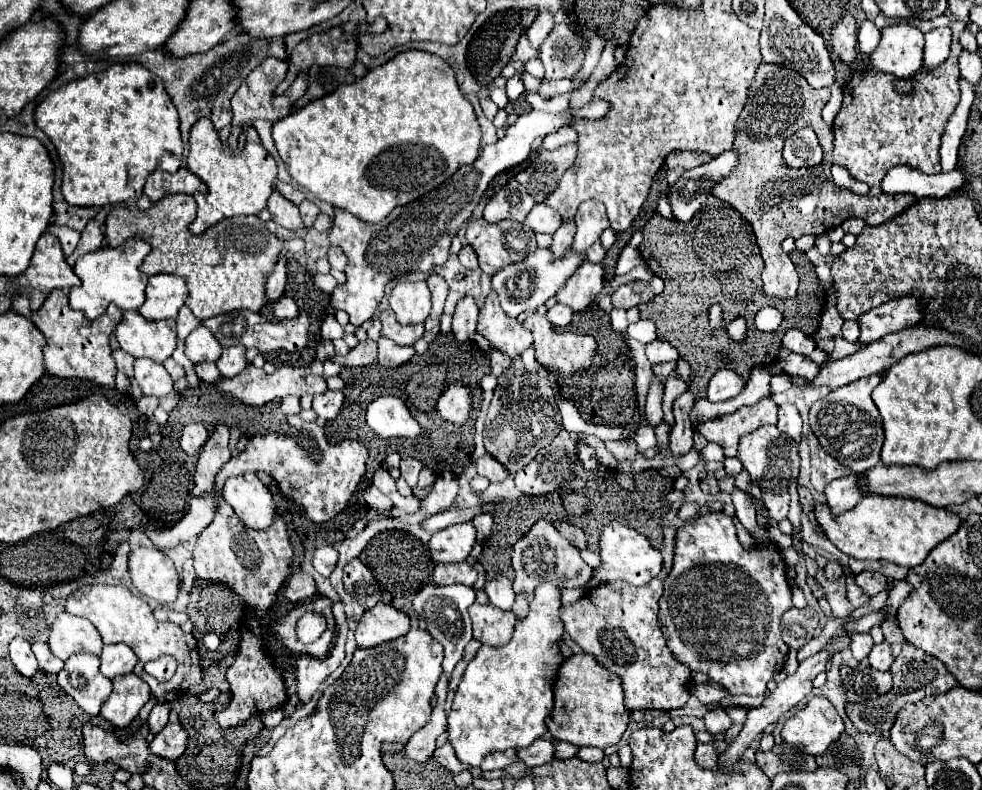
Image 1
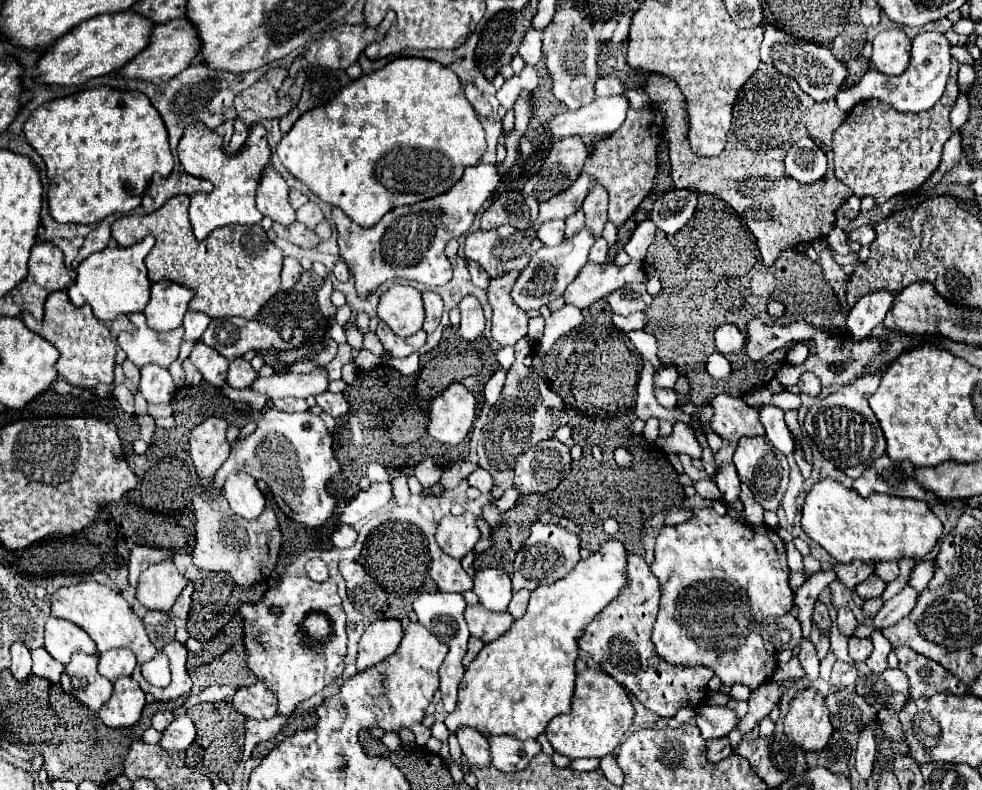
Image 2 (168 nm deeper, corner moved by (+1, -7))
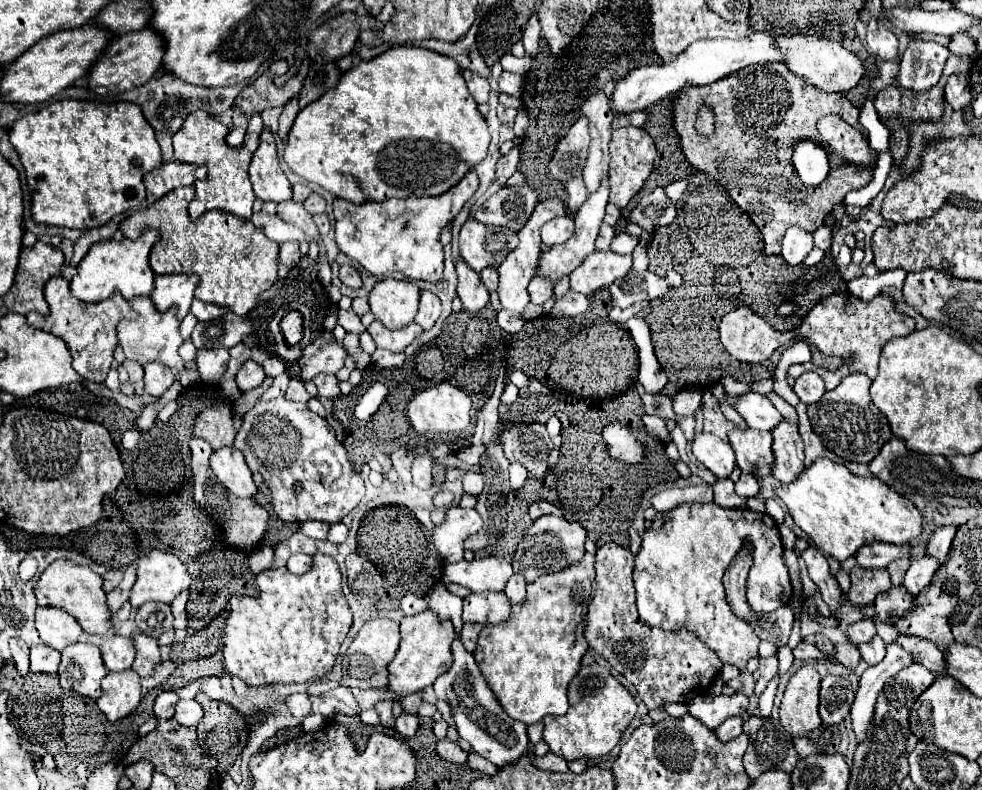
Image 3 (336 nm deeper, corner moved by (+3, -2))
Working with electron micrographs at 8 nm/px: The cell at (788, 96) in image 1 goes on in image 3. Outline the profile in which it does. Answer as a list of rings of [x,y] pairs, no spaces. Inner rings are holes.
[[[758,63],[758,65],[748,65],[746,69],[742,69],[742,71],[734,73],[734,75],[728,75],[728,77],[724,77],[724,79],[712,83],[712,85],[706,85],[706,87],[684,87],[682,91],[678,91],[678,95],[676,95],[674,101],[672,101],[674,131],[678,133],[678,137],[682,137],[682,139],[680,139],[682,153],[684,153],[684,157],[686,157],[686,161],[690,163],[690,167],[694,167],[698,173],[702,173],[702,175],[706,177],[706,181],[708,181],[708,183],[704,183],[704,197],[710,197],[710,199],[734,199],[734,201],[736,201],[736,231],[738,231],[742,237],[752,235],[752,233],[760,235],[760,239],[762,239],[760,249],[764,249],[764,255],[768,255],[768,257],[780,253],[780,243],[782,243],[784,231],[786,231],[788,227],[792,227],[792,225],[800,225],[802,229],[806,229],[806,231],[810,231],[810,233],[816,231],[816,229],[822,225],[824,217],[826,217],[828,213],[832,213],[832,209],[834,209],[836,205],[842,203],[842,199],[844,199],[846,193],[850,193],[852,189],[860,189],[860,187],[868,185],[868,181],[872,179],[872,169],[858,169],[858,167],[854,167],[854,165],[846,165],[846,163],[844,163],[836,153],[830,153],[830,173],[828,173],[826,181],[822,181],[818,187],[806,187],[806,185],[802,185],[800,177],[794,173],[794,169],[792,169],[792,165],[790,165],[790,149],[792,149],[798,141],[802,141],[802,139],[810,139],[810,141],[822,143],[820,133],[818,133],[818,129],[816,129],[816,121],[818,121],[822,115],[840,115],[844,121],[848,121],[850,125],[862,129],[864,135],[866,135],[866,129],[858,123],[858,113],[860,113],[860,109],[856,109],[856,107],[854,107],[854,105],[852,105],[852,103],[850,103],[842,93],[822,93],[822,91],[818,91],[818,89],[806,85],[800,77],[796,77],[794,73],[790,73],[790,71],[786,69],[784,63],[764,63],[764,65]],[[702,103],[710,103],[710,105],[714,105],[714,111],[716,111],[716,133],[714,133],[712,139],[698,137],[696,131],[694,131],[694,121],[692,121],[692,119],[696,119],[696,105],[702,105]]]

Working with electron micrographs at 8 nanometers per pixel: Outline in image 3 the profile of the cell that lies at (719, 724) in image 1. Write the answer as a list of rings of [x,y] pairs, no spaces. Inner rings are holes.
[[[734,693],[736,697],[728,697],[728,695],[698,695],[694,697],[694,701],[690,701],[688,709],[690,715],[696,717],[698,721],[702,721],[708,729],[718,729],[726,719],[730,717],[742,717],[748,711],[748,697]]]

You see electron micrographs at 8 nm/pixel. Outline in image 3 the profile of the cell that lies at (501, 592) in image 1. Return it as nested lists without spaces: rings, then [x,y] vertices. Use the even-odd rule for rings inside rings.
[[[484,557],[474,561],[462,559],[444,567],[444,583],[460,583],[472,593],[502,593],[512,573],[512,565],[498,557]]]

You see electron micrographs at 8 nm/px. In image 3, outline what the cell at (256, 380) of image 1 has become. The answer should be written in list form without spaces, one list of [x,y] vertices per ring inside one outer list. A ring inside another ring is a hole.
[[[340,341],[324,345],[316,355],[310,357],[306,367],[302,369],[302,381],[304,383],[312,381],[320,373],[336,375],[344,367],[344,359],[346,359],[346,351],[344,351]]]

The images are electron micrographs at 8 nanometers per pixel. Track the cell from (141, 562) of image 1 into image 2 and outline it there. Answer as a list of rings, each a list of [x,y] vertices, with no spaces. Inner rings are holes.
[[[164,560],[148,566],[148,570],[140,574],[136,598],[148,610],[168,612],[186,584],[188,580],[178,572],[174,562]]]

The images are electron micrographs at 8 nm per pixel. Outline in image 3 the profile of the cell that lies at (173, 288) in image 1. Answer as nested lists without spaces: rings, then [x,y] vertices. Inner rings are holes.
[[[156,275],[150,299],[158,311],[168,311],[170,307],[176,307],[176,317],[184,319],[190,311],[196,285],[198,277],[194,275]]]

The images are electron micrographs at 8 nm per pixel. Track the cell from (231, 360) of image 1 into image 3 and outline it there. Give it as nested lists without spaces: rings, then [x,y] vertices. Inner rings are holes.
[[[246,361],[236,375],[236,385],[240,387],[240,391],[250,391],[258,387],[264,381],[264,377],[264,369],[256,361]]]

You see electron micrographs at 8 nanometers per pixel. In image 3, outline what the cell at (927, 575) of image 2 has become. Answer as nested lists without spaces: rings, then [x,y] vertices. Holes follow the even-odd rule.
[[[950,525],[950,527],[940,527],[928,541],[928,547],[926,547],[926,555],[928,557],[934,557],[938,563],[944,563],[946,561],[946,555],[948,555],[948,549],[952,545],[952,539],[954,539],[954,533],[956,533],[956,527]]]

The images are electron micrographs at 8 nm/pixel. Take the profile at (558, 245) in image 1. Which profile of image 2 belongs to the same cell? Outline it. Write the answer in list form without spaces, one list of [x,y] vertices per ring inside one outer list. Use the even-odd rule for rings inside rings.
[[[582,208],[576,210],[568,220],[566,220],[566,238],[574,236],[576,232],[580,232],[584,228],[584,212]]]

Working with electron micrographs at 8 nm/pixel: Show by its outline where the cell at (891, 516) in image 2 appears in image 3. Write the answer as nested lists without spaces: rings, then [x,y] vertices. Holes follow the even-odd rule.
[[[830,459],[814,461],[814,465],[804,469],[794,483],[788,483],[776,489],[776,495],[786,503],[794,523],[814,541],[814,545],[824,555],[830,555],[840,563],[852,557],[860,547],[870,545],[874,541],[906,545],[922,533],[922,515],[908,497],[894,493],[892,489],[888,489],[888,485],[884,485],[876,477],[856,477],[844,465],[834,463]]]

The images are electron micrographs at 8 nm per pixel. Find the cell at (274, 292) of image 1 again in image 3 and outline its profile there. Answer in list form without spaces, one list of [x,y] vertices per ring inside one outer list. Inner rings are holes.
[[[290,241],[290,243],[282,243],[282,245],[280,245],[280,257],[278,257],[278,261],[280,261],[282,265],[286,265],[288,269],[296,267],[301,257],[299,243]]]

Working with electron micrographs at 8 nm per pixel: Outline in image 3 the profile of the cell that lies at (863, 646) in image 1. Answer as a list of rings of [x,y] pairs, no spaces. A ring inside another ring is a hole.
[[[862,619],[862,621],[854,623],[854,625],[850,625],[846,629],[846,635],[848,635],[848,641],[850,643],[862,645],[862,643],[868,643],[876,635],[876,629],[874,629],[872,619]]]

